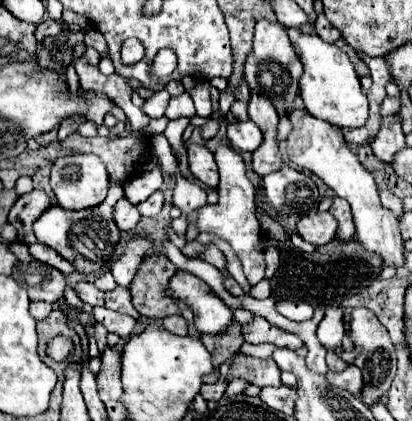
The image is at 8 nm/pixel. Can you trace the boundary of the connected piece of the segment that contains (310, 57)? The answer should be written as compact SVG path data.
M289 28L289 40L297 48L301 64L305 68L299 90L303 104L309 114L313 114L319 120L325 120L339 128L359 128L367 122L367 96L361 90L359 76L355 72L353 62L349 56L337 48L335 44L323 42L317 34L303 34L297 28Z

